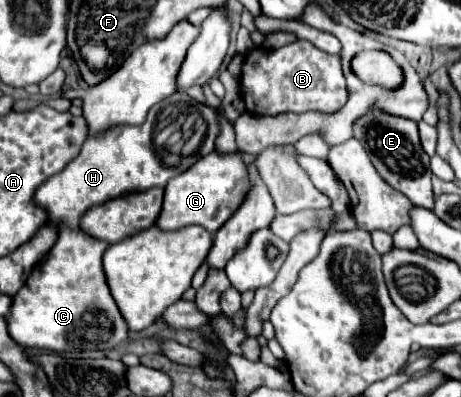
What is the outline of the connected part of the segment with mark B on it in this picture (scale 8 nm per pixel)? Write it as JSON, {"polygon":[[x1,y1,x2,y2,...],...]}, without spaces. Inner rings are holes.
{"polygon":[[294,41,290,45,284,45,280,49,252,49,244,57,242,65,242,99,246,103,248,113,258,113,258,115,278,115,278,113,304,113,310,109,316,111,338,111,346,101,348,101,348,91,346,91,346,81,342,75,340,67,340,57,328,55,314,47,310,41]]}

